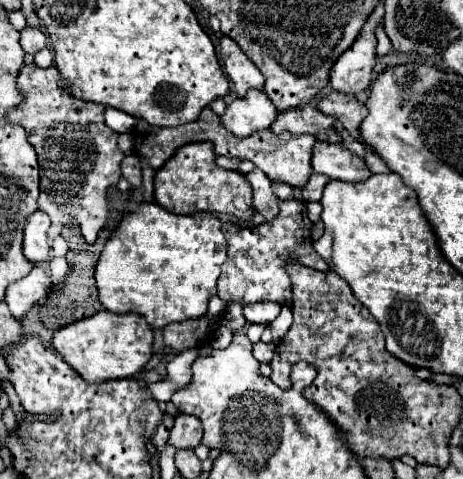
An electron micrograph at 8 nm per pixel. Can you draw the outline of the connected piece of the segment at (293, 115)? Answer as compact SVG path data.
M311 104L299 106L297 110L279 112L277 120L271 124L271 130L275 134L285 130L293 134L313 134L317 140L323 140L323 142L339 140L337 132L329 132L329 130L335 130L335 118L323 114Z

